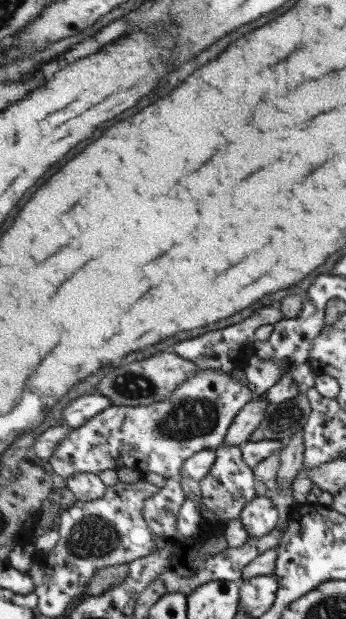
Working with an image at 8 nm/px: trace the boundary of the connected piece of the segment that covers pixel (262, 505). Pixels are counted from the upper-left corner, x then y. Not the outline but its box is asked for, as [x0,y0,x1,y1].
[241,496,280,537]

